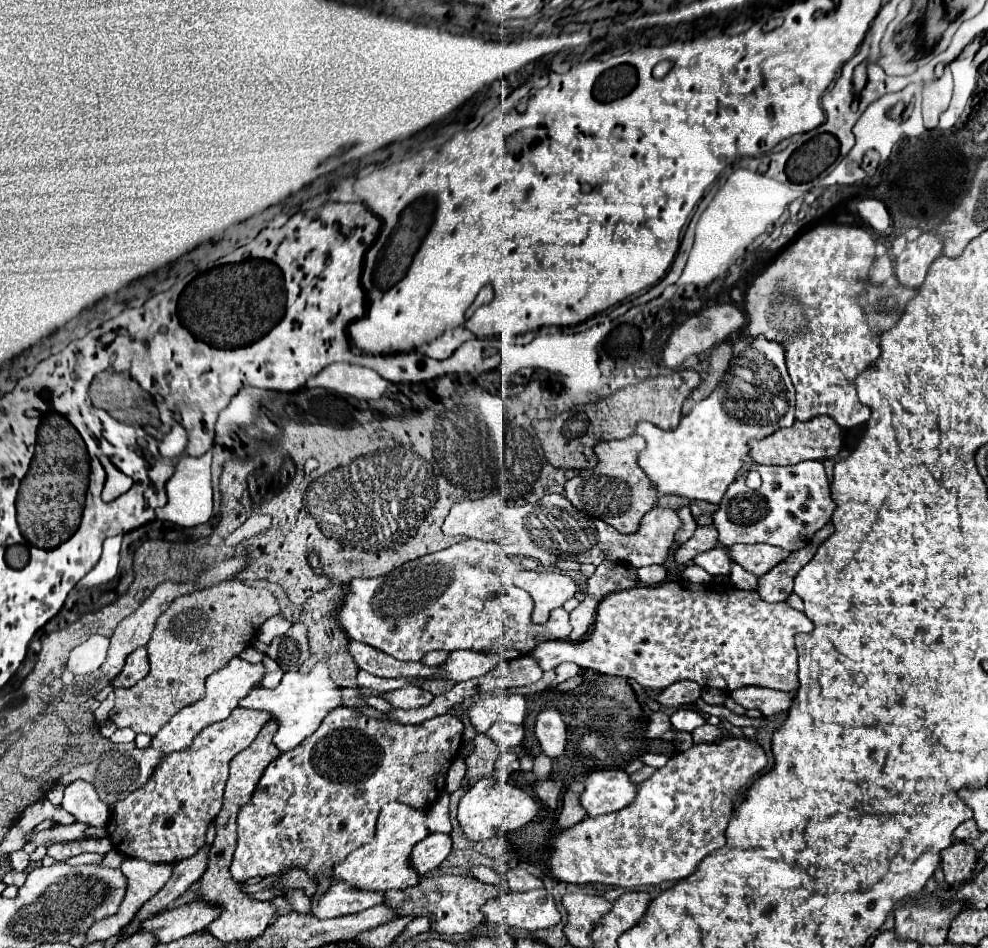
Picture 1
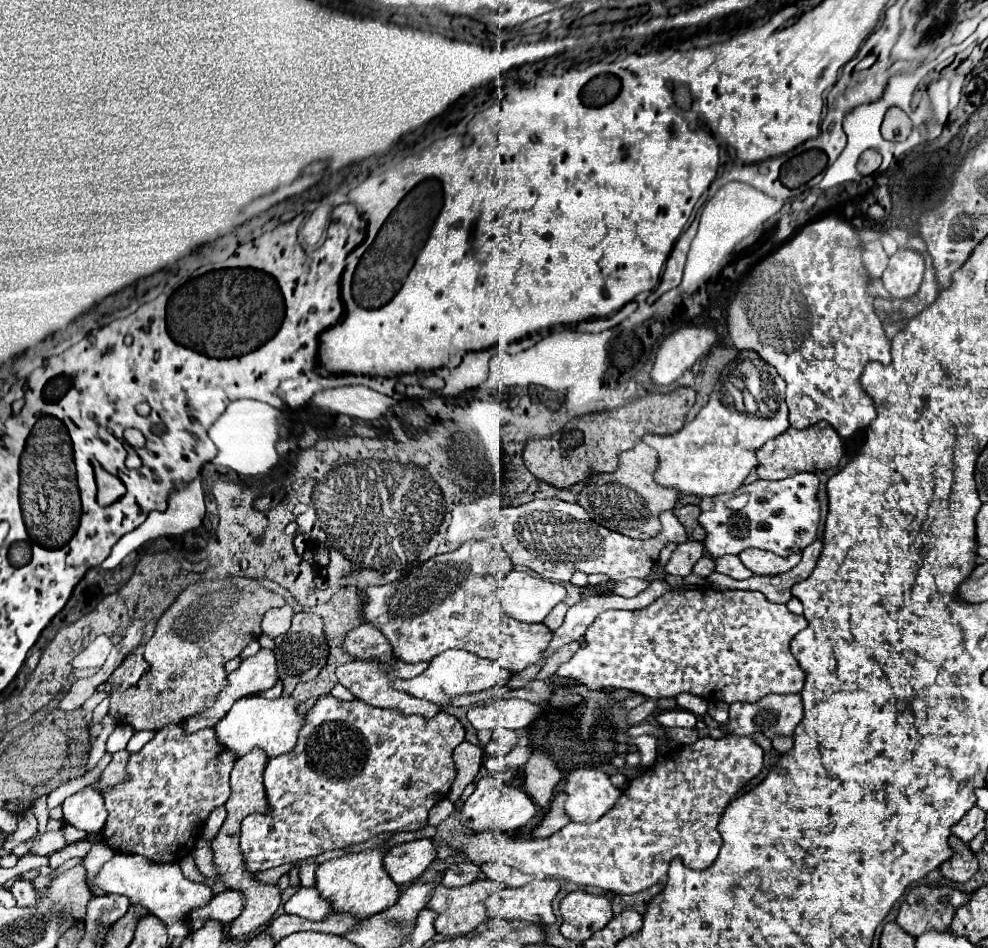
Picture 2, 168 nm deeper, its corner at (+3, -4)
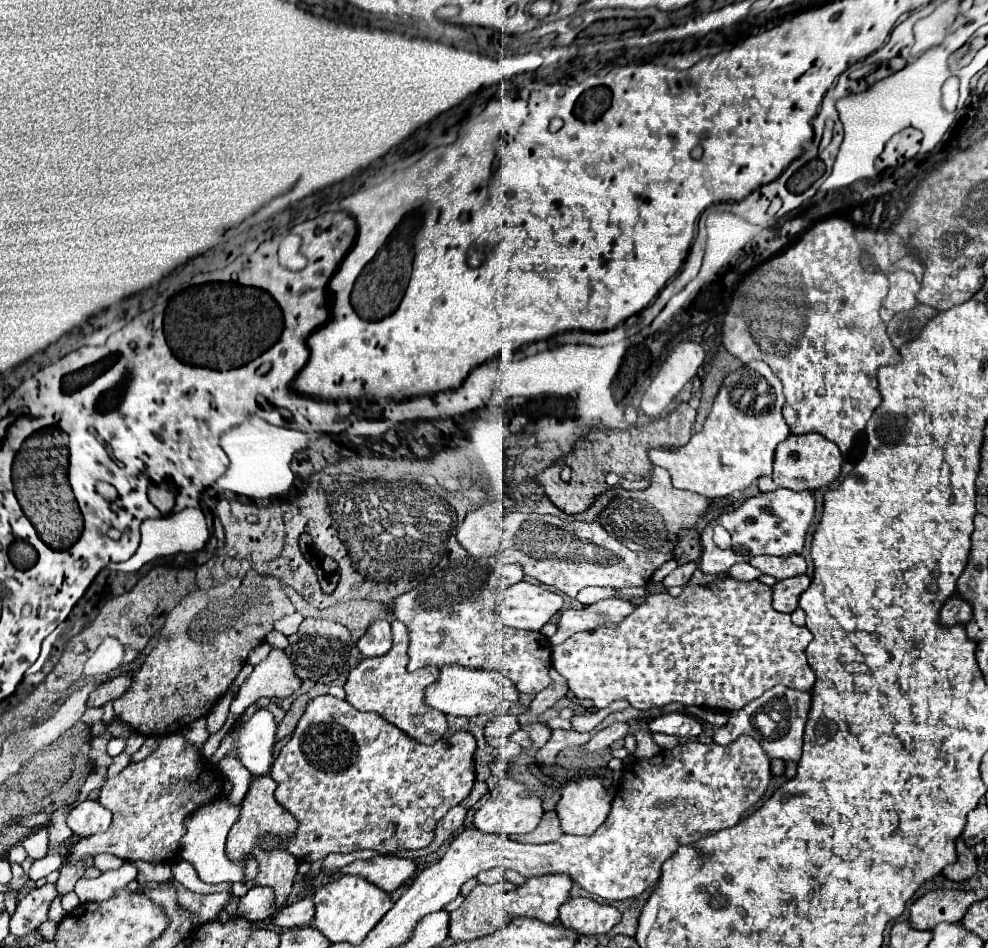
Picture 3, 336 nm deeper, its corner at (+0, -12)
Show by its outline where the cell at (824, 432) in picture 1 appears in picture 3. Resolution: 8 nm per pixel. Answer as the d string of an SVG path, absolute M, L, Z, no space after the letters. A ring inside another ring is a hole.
M805 433L805 435L789 435L775 451L775 465L771 477L759 479L761 493L775 491L779 487L793 489L793 491L815 491L833 483L841 473L843 457L835 443L825 439L819 433Z

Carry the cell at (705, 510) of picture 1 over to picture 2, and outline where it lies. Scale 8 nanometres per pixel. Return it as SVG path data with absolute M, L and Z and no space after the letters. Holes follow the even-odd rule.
M684 505L684 507L674 509L674 513L680 519L680 523L686 527L690 539L704 541L706 531L704 531L704 527L700 527L700 521L698 521L698 515L700 515L700 507L698 505Z

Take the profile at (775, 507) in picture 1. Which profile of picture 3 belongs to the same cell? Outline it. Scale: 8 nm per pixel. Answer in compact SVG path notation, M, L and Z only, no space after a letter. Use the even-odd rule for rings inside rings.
M777 489L771 493L761 493L751 497L741 505L737 511L721 515L715 523L723 525L731 533L731 547L721 551L713 543L713 523L705 527L701 533L701 563L699 569L705 575L719 575L727 573L735 563L749 561L757 555L797 555L803 551L805 533L815 515L815 499L811 491L791 491L791 489Z

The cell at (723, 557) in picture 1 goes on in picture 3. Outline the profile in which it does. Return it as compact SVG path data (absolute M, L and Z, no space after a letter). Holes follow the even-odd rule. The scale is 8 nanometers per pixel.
M737 563L729 569L729 575L743 579L743 581L751 581L751 579L759 579L761 571L757 567L751 567L751 563Z

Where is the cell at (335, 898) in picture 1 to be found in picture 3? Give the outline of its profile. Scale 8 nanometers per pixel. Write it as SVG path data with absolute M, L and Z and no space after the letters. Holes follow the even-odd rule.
M303 897L291 905L285 905L279 915L275 915L275 919L271 919L271 923L275 927L281 929L293 929L293 927L303 927L309 925L313 921L315 915L315 905L311 897Z

